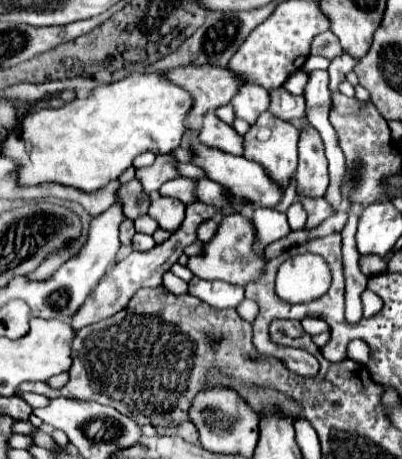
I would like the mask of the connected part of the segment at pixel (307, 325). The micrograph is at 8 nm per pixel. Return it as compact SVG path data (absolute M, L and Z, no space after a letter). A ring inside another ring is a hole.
M305 318L301 324L303 324L303 328L305 328L311 336L315 336L315 334L319 334L319 332L329 330L329 326L327 326L323 320L319 320L319 318Z

